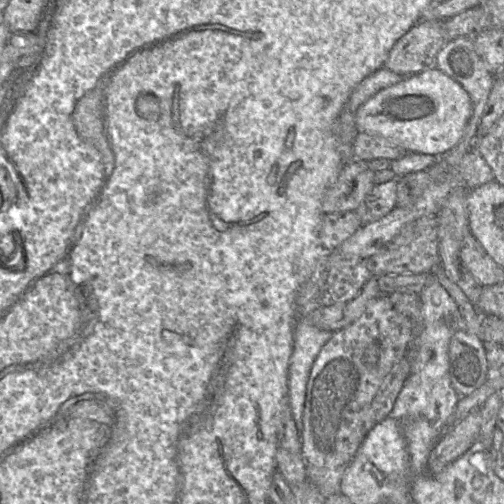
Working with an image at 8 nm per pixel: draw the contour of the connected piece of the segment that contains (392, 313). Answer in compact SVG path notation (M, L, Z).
M379 295L367 304L364 312L354 322L333 332L332 337L315 358L306 387L300 431L301 454L305 462L307 479L325 498L341 493L343 474L354 459L366 434L374 426L370 422L372 400L393 366L405 357L411 339L410 319L395 309L389 295Z

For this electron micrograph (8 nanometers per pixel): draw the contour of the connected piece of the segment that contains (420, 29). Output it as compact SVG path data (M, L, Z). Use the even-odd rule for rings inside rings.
M443 21L418 22L396 41L383 67L403 77L417 74L434 66L438 52L447 42Z

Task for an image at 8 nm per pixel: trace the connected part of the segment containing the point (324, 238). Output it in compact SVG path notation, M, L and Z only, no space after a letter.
M354 211L324 214L319 230L322 250L336 251L362 226L359 216Z

